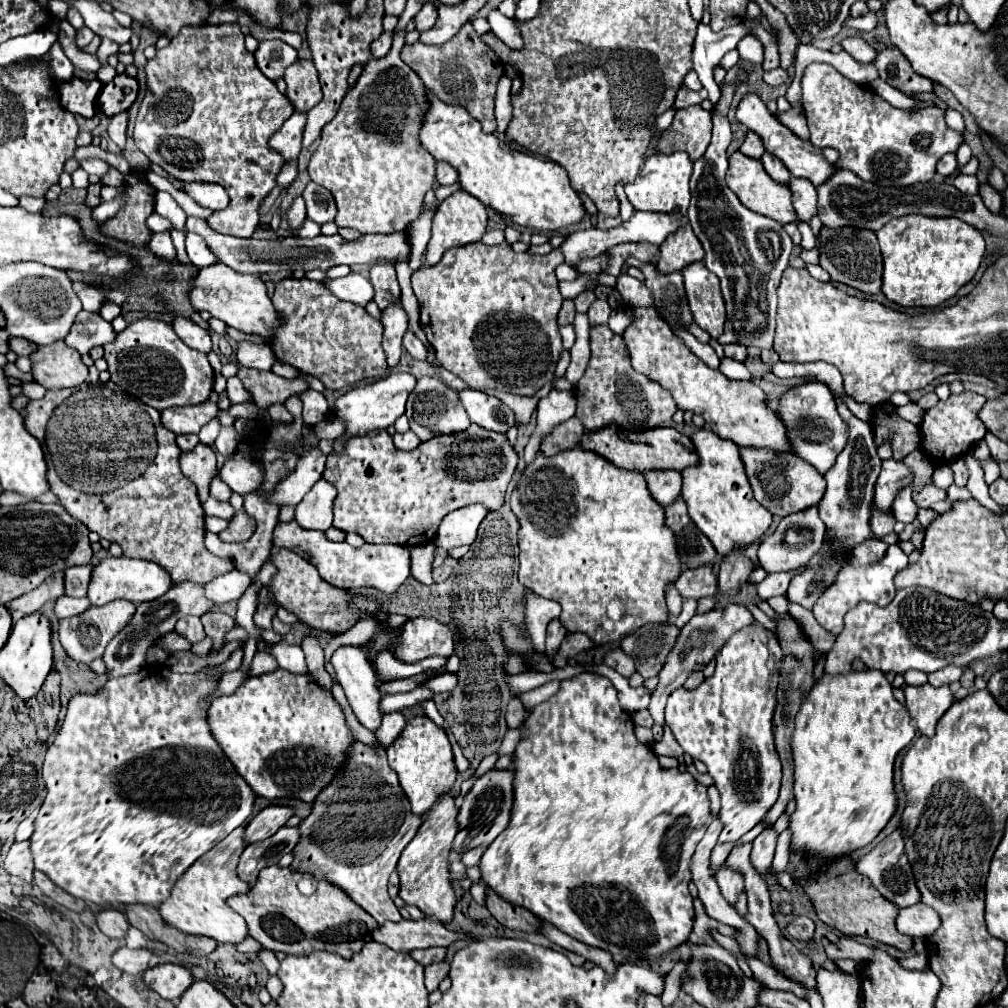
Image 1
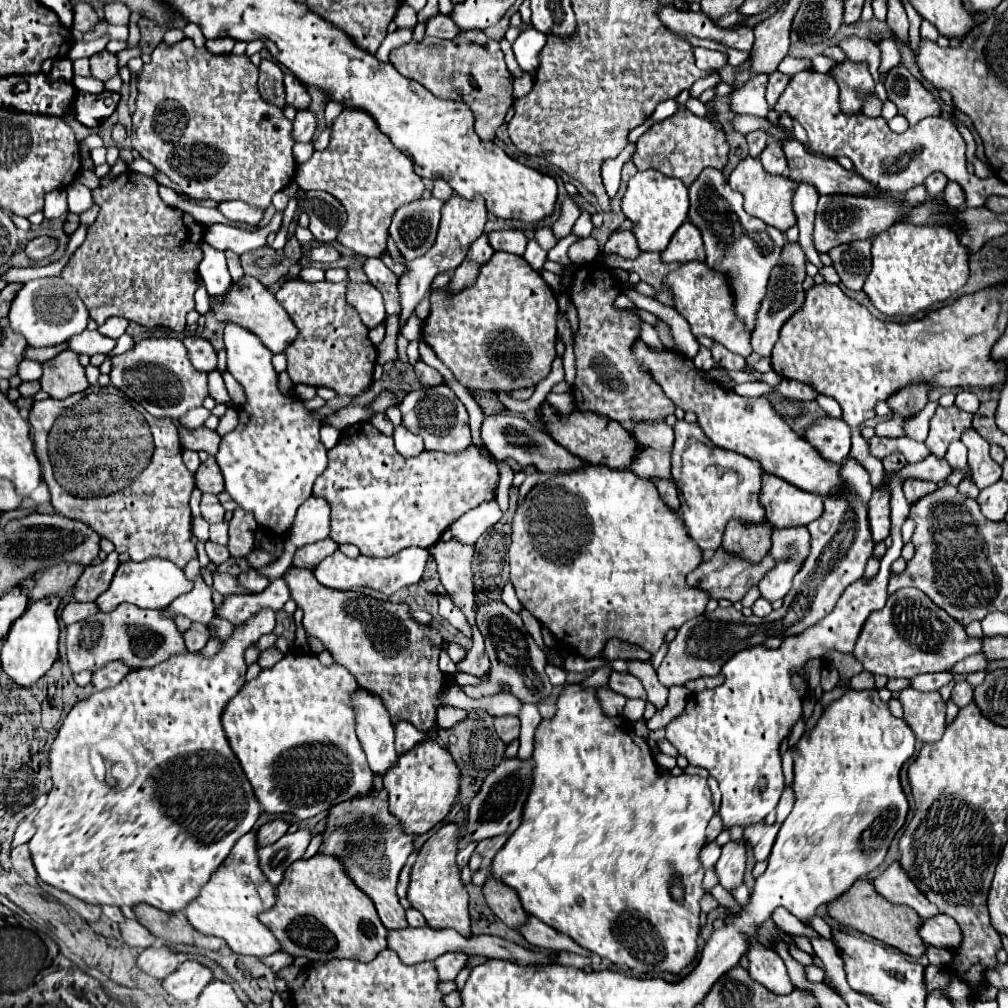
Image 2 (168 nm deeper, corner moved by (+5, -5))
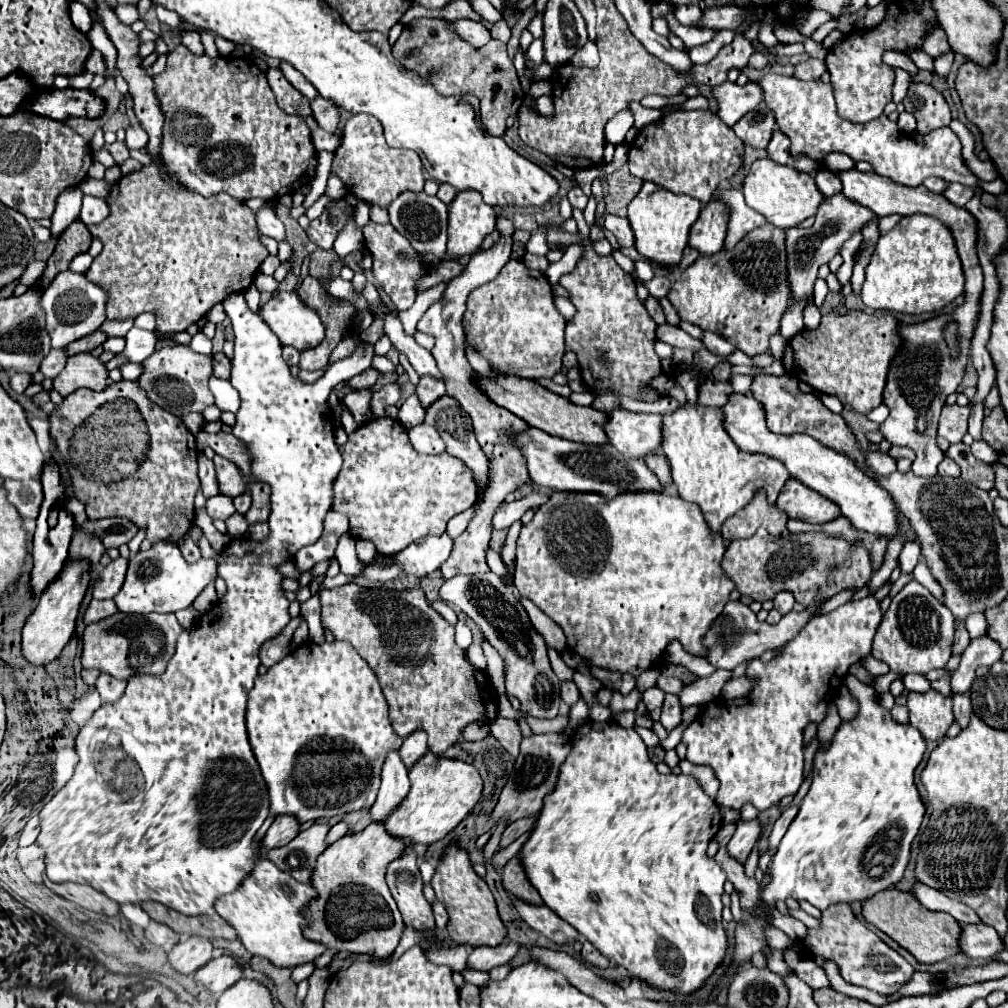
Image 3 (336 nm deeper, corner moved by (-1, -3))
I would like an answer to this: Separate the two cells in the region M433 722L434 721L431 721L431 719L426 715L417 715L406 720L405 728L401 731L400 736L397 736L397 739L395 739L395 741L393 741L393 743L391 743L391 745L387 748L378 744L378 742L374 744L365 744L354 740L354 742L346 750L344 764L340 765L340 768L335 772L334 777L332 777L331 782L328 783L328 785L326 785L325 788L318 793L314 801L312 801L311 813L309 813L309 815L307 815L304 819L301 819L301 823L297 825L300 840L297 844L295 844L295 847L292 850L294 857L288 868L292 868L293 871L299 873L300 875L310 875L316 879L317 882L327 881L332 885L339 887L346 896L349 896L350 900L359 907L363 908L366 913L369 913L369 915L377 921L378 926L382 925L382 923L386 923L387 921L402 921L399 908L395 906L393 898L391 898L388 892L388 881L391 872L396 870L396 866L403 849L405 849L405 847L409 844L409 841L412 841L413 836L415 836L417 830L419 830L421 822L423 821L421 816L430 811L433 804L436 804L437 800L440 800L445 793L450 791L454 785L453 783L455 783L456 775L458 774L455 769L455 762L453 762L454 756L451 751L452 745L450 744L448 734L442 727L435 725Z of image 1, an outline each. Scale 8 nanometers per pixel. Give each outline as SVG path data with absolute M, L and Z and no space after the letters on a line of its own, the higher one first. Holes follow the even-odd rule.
M426 715L406 720L400 736L386 748L389 767L397 773L399 784L409 798L411 810L417 816L430 811L433 804L450 791L458 774L448 734L433 722Z
M354 740L346 750L344 764L312 801L311 813L297 825L300 840L292 850L294 857L288 866L300 875L307 874L317 882L327 881L339 887L350 900L369 913L378 926L387 921L402 921L399 908L389 895L388 881L403 849L412 841L423 821L411 810L409 798L399 784L397 773L389 767L386 754L386 747L378 742L365 744Z

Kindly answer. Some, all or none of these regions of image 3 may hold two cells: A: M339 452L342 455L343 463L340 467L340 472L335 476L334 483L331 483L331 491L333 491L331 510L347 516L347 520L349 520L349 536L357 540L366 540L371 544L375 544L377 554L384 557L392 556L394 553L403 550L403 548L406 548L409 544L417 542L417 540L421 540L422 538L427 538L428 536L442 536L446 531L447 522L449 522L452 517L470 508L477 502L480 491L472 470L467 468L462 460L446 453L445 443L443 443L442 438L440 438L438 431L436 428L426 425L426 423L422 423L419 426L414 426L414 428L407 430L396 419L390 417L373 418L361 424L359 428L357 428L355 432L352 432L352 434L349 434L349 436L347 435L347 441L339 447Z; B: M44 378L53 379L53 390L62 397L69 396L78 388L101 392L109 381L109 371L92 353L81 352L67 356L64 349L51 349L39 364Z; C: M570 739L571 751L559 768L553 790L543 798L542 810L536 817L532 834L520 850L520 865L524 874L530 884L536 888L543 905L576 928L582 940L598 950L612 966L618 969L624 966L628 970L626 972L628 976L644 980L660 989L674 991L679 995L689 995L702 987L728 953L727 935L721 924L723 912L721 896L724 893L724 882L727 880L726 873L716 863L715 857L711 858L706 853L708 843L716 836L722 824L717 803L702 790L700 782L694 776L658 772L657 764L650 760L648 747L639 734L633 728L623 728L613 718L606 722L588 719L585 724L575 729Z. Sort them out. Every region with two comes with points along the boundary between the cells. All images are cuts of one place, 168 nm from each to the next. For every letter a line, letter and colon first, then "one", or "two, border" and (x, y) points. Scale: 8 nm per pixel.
A: two, border (407, 430), (408, 441), (416, 451), (424, 454), (444, 451)
B: two, border (69, 357), (65, 361), (64, 367), (52, 378)
C: one

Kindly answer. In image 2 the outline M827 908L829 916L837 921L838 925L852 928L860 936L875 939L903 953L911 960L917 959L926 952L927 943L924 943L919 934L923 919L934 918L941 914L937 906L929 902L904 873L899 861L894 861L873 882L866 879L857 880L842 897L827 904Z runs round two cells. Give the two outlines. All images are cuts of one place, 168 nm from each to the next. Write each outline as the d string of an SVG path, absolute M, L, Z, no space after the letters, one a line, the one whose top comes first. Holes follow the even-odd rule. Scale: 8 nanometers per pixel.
M894 861L878 878L873 881L878 894L884 896L892 904L906 905L915 910L920 918L934 918L941 912L936 905L920 892L914 882L904 873L899 861Z
M866 879L857 880L850 890L842 897L827 904L829 916L837 921L838 925L852 928L856 934L877 940L887 947L891 947L911 960L917 959L926 952L927 943L924 943L919 934L923 918L909 906L892 904L884 896L878 894L873 882Z

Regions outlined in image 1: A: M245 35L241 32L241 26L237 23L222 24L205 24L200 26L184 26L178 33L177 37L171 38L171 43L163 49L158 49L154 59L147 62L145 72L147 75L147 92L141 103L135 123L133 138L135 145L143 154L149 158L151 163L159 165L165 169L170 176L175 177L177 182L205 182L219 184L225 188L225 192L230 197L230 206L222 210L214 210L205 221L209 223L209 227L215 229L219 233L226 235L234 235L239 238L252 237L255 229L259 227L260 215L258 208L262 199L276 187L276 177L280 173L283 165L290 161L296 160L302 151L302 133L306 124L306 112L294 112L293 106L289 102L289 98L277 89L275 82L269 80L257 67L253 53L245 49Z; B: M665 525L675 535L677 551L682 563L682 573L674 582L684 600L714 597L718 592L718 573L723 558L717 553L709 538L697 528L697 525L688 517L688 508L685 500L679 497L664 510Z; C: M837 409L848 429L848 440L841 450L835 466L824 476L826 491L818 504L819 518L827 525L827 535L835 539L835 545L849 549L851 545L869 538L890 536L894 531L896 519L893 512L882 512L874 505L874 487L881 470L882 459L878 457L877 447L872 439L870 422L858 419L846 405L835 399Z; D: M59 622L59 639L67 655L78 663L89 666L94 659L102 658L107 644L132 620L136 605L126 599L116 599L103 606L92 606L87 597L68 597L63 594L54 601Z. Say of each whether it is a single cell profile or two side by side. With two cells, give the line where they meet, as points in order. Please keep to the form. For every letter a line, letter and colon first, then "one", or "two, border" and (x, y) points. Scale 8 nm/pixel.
A: two, border (293, 111), (267, 141), (267, 144), (280, 155), (284, 163)
B: two, border (683, 569), (709, 564), (716, 577)
C: two, border (872, 503), (870, 506), (869, 527), (876, 537)
D: two, border (92, 606), (79, 614), (58, 619)

